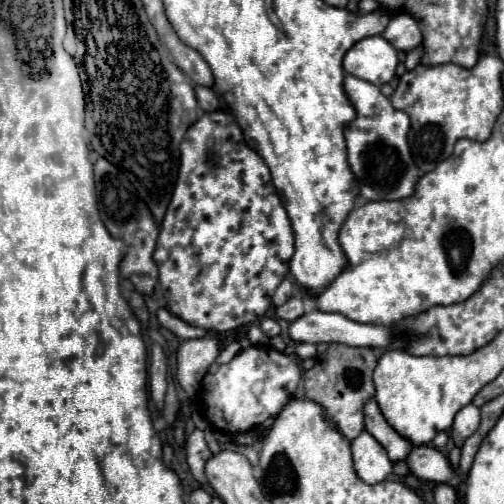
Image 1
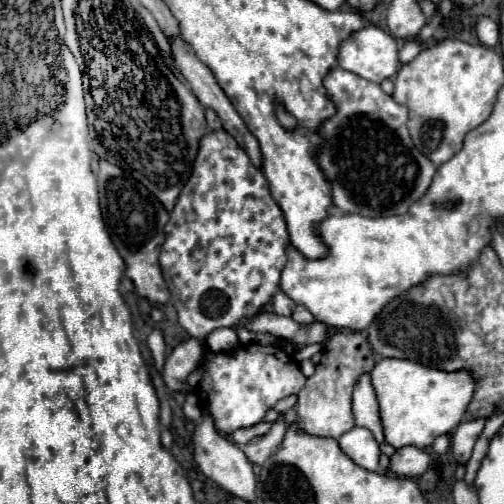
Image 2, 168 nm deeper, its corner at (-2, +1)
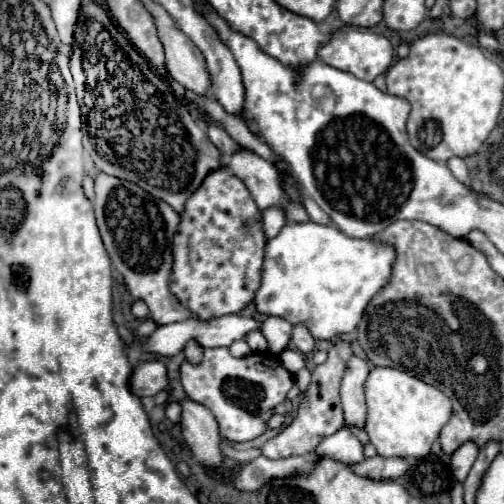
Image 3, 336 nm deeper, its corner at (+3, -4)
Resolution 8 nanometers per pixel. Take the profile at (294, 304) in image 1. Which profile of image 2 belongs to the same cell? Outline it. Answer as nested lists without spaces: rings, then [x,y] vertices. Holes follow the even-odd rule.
[[[295,306],[293,320],[295,320],[295,322],[299,322],[299,324],[313,324],[313,322],[315,322],[313,314],[311,314],[305,306]]]

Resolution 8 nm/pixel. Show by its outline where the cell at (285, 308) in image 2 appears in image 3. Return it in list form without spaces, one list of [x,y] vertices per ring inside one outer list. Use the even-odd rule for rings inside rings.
[[[266,317],[264,319],[262,335],[268,337],[270,351],[276,353],[276,355],[280,355],[288,347],[288,343],[290,343],[292,323],[288,323],[284,317]]]

